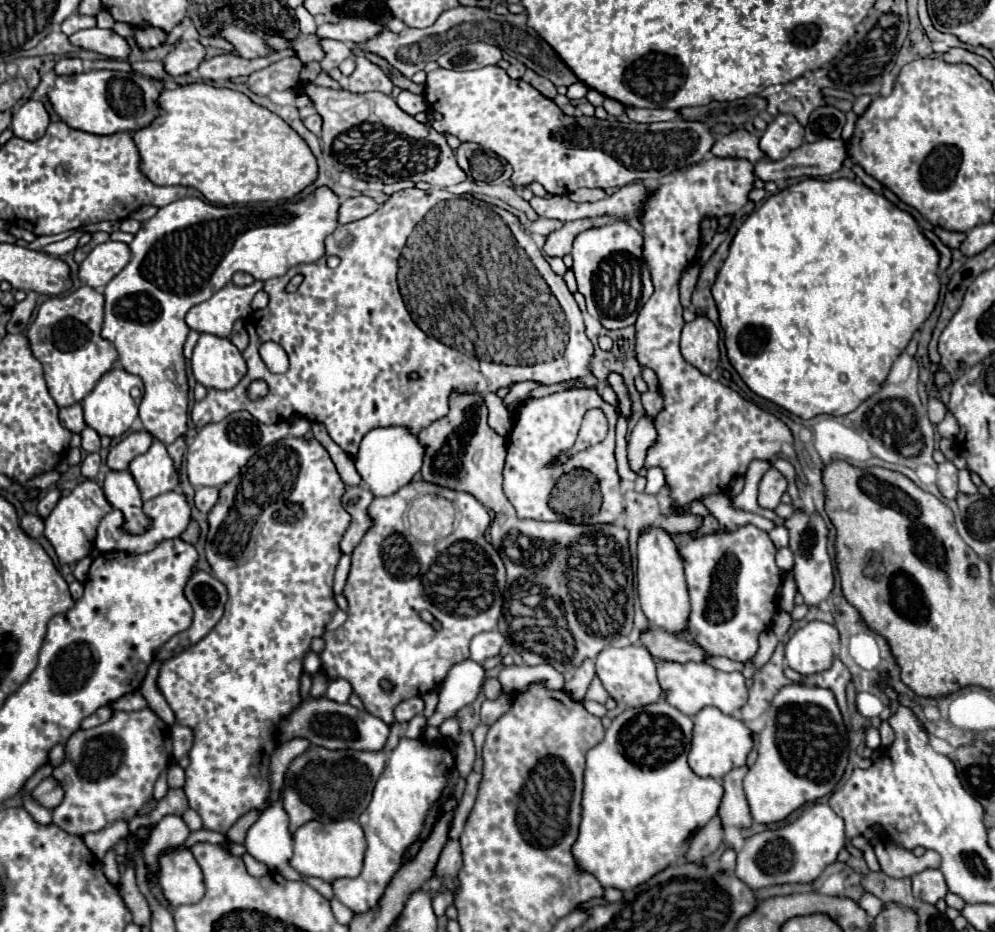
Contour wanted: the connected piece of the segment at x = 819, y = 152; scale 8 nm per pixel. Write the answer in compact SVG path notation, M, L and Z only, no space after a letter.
M821 138L811 144L803 142L781 160L759 160L755 164L755 174L763 182L777 182L801 176L829 176L843 166L847 158L845 148L847 146L841 138Z

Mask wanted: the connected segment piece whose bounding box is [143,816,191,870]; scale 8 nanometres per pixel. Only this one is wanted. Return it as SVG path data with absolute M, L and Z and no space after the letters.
M163 816L151 830L143 858L149 862L151 870L157 870L157 854L167 846L179 846L187 840L189 828L181 816Z

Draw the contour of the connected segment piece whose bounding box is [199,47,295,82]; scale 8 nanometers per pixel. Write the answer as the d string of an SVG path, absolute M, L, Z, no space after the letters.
M291 47L273 52L271 56L263 56L263 58L241 58L237 54L219 54L213 56L209 60L203 60L199 64L199 76L207 82L219 82L219 80L229 80L235 76L249 76L255 70L261 70L277 60L285 57L295 56L295 52Z

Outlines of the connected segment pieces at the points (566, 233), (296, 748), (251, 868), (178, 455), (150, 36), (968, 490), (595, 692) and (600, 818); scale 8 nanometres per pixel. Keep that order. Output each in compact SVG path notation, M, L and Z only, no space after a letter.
M597 216L597 218L581 218L581 220L565 222L563 228L559 228L557 232L551 232L547 236L547 242L545 242L543 250L549 256L565 256L565 254L571 252L571 244L573 244L573 240L579 232L589 230L589 228L597 228L597 226L605 226L611 220L613 220L611 216Z
M293 738L287 740L283 744L279 744L279 748L273 754L271 760L271 800L279 798L279 790L283 786L283 774L287 770L287 766L291 764L293 758L297 758L301 752L305 752L309 748L309 740L307 738Z
M243 854L241 858L243 858L243 862L245 862L245 868L247 868L247 872L249 872L251 876L265 876L265 874L269 872L269 868L267 868L265 864L261 864L261 862L253 860L253 856L249 856L249 854Z
M181 438L181 440L175 440L173 444L169 444L169 446L167 446L167 450L169 450L169 456L173 458L173 464L177 466L177 470L181 470L183 454L185 454L185 450L187 450L187 446L185 446L185 440L183 440L183 438Z
M153 26L135 28L135 40L143 50L159 46L161 42L165 42L165 38L167 38L167 32L161 30L161 28L153 28Z
M967 470L959 472L959 492L963 494L975 494L975 484L971 482L971 476Z
M593 678L593 682L591 682L591 686L589 686L589 690L587 690L585 698L587 698L587 700L601 702L601 704L603 704L603 702L609 698L609 694L607 694L607 690L603 688L603 684L599 682L599 678Z
M659 700L643 708L627 708L605 730L605 738L587 752L579 836L571 848L577 870L593 874L603 888L613 886L621 892L643 884L661 868L675 864L679 844L703 828L719 810L723 786L715 778L693 774L687 764L693 720L677 708Z

